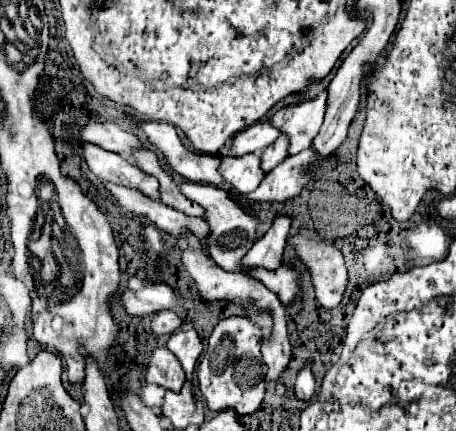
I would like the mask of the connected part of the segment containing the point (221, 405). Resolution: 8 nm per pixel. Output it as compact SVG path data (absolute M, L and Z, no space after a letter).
M227 317L217 323L201 355L197 379L211 411L233 409L237 415L253 415L265 397L265 363L261 361L261 329L247 317Z

